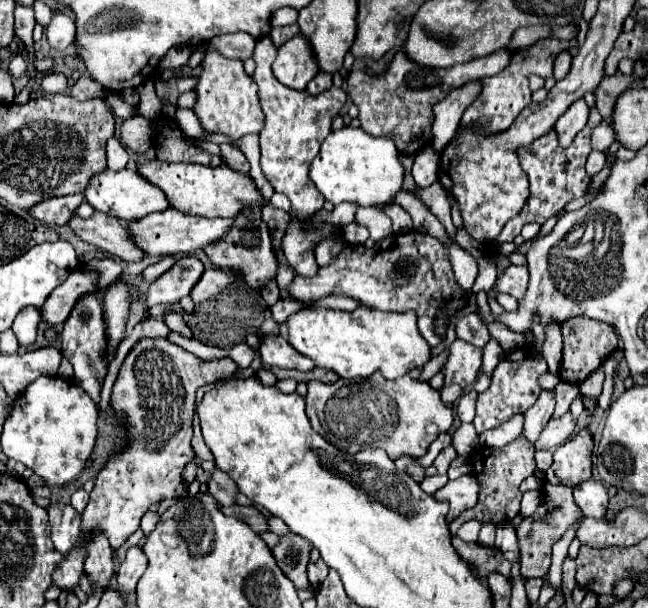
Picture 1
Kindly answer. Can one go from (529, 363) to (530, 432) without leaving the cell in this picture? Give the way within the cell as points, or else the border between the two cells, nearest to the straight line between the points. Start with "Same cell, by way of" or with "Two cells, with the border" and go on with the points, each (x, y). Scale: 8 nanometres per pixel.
Two cells, with the border (524, 413), (527, 412), (527, 410), (531, 408), (533, 404), (535, 404), (537, 398), (539, 398), (540, 393), (542, 392), (542, 389)

